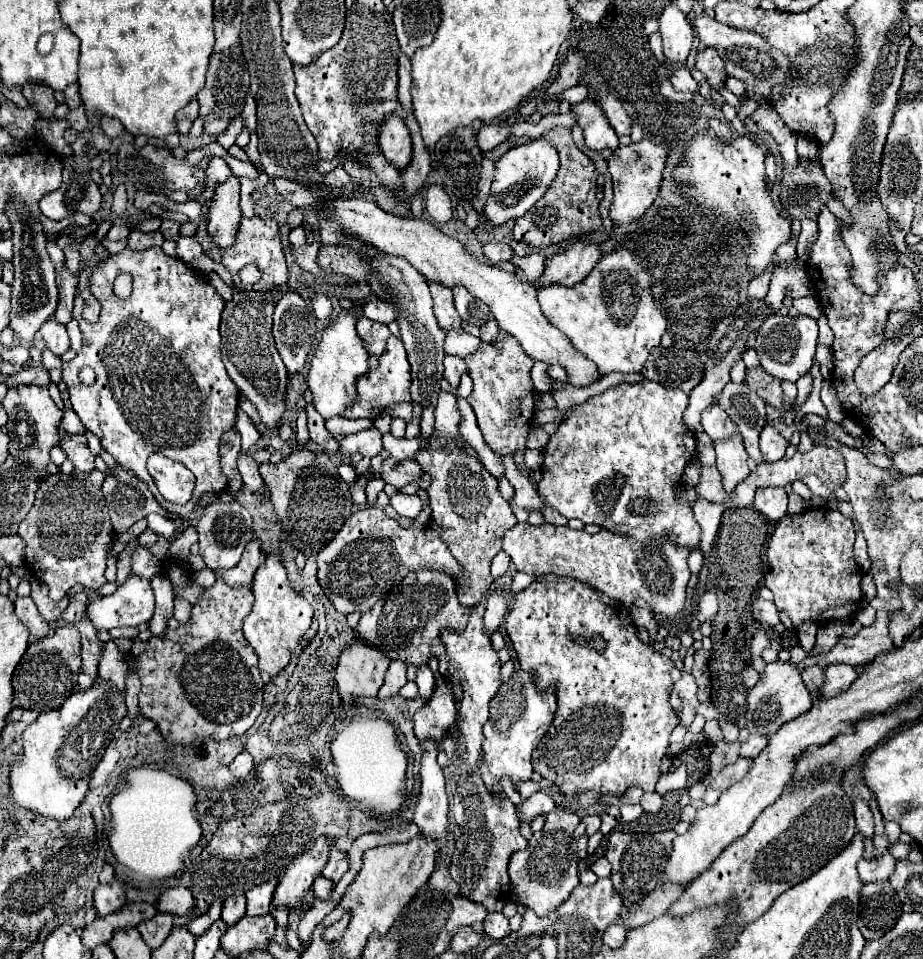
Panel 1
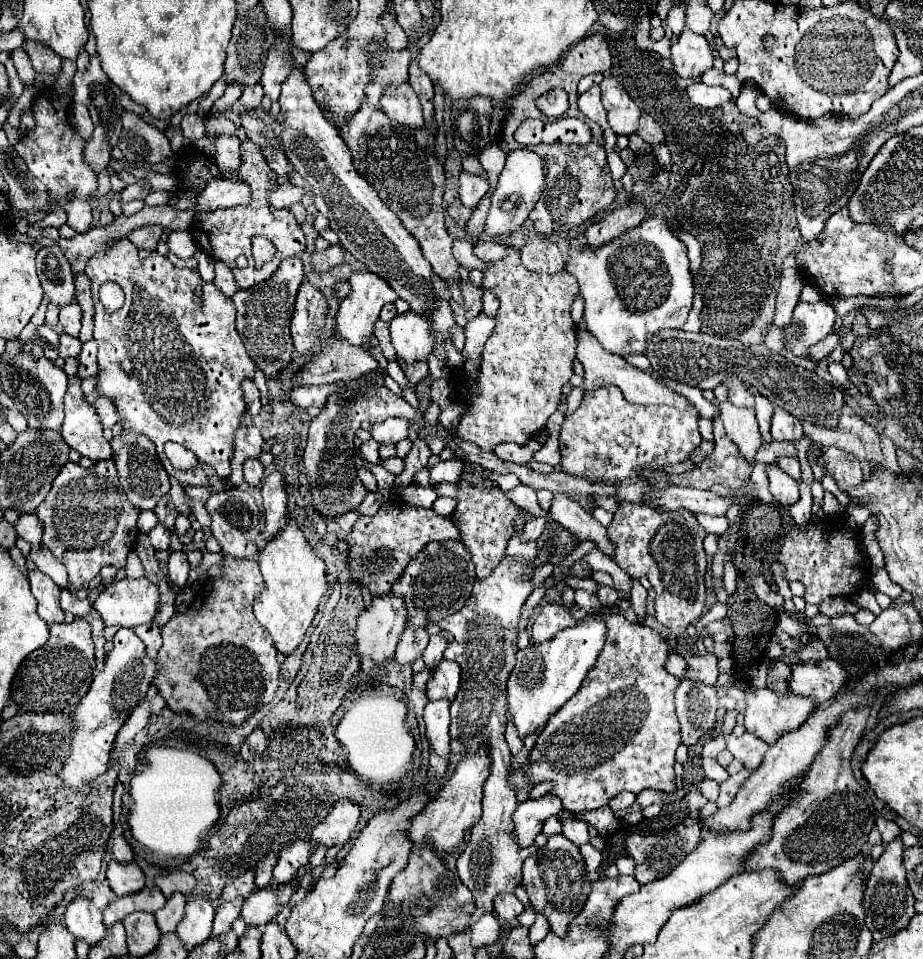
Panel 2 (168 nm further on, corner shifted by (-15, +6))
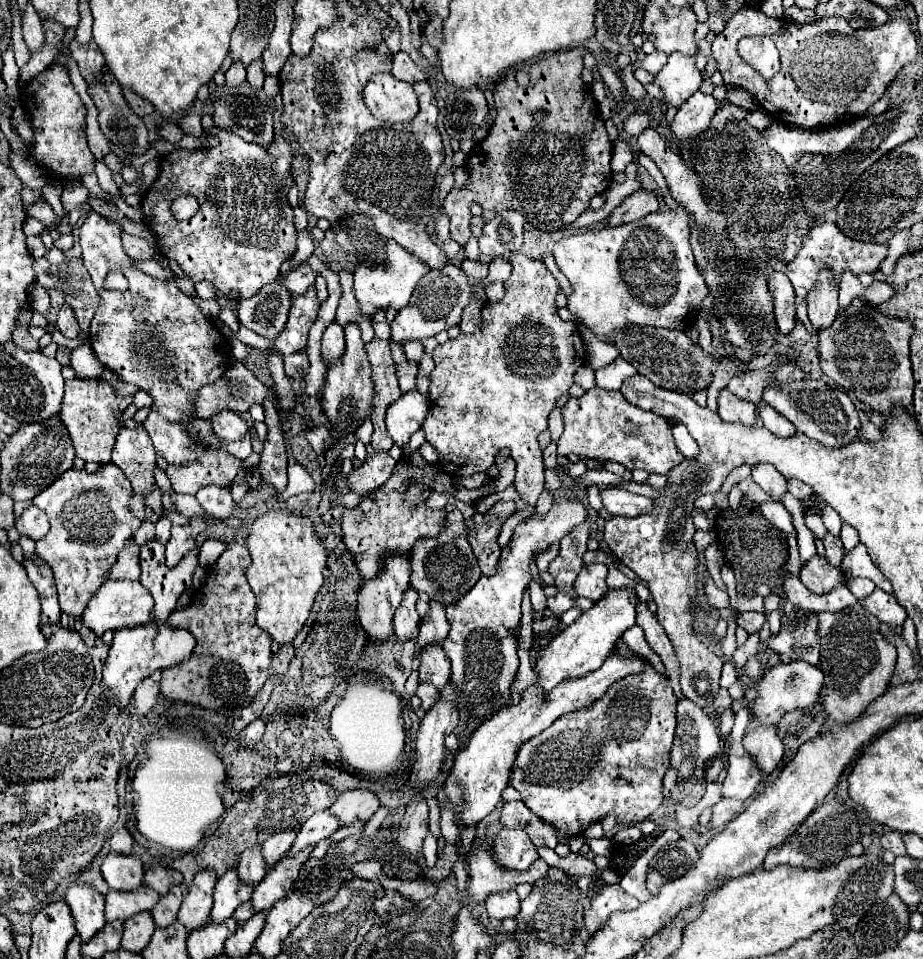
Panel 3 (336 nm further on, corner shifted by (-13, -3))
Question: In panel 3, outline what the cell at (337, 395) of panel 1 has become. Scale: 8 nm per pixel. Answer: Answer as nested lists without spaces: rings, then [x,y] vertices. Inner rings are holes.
[[[387,241],[387,265],[385,267],[365,267],[363,263],[359,263],[353,273],[353,291],[355,291],[355,299],[357,299],[361,315],[373,317],[379,309],[401,311],[401,307],[405,307],[405,303],[409,301],[417,281],[427,271],[429,271],[429,267],[423,261],[419,261],[415,255],[407,253],[395,241]]]

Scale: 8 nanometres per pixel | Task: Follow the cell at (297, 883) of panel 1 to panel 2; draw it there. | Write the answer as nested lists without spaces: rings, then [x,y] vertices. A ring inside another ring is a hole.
[[[347,798],[337,800],[329,808],[325,820],[311,832],[311,838],[315,840],[315,844],[325,844],[327,848],[341,846],[349,840],[351,832],[359,824],[359,816],[361,816],[361,806],[353,804]]]

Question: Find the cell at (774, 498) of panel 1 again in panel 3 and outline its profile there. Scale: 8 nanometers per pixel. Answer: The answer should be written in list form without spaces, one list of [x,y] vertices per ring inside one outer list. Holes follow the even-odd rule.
[[[759,463],[757,467],[753,467],[751,473],[753,481],[773,499],[773,501],[781,501],[783,495],[787,493],[787,481],[785,477],[769,463]]]

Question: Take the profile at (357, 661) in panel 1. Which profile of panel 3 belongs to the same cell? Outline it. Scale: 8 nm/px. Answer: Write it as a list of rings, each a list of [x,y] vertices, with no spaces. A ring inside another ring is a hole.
[[[391,557],[385,561],[385,569],[371,581],[363,581],[357,599],[357,617],[365,635],[375,643],[385,643],[393,635],[393,617],[399,609],[405,591],[409,589],[409,559]]]

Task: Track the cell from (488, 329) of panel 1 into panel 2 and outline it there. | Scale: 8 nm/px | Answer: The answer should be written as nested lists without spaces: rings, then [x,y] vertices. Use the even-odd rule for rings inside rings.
[[[485,290],[485,294],[483,294],[483,312],[487,312],[491,318],[495,318],[497,308],[499,308],[499,300],[497,300],[495,292],[493,290]]]

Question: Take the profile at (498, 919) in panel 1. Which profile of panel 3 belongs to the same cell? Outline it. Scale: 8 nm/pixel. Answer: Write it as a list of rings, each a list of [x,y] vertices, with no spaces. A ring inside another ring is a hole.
[[[505,891],[505,893],[493,893],[489,895],[489,899],[485,901],[485,907],[487,907],[487,913],[489,917],[493,919],[507,919],[507,917],[515,917],[519,913],[519,897],[515,891]]]

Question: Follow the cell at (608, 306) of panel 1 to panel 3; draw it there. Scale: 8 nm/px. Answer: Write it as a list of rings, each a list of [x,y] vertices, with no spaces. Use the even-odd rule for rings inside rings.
[[[680,207],[651,213],[635,223],[601,227],[559,241],[553,257],[573,287],[567,309],[605,343],[611,343],[611,337],[627,325],[689,329],[701,301],[707,297],[707,285],[695,269],[689,237],[688,214]]]

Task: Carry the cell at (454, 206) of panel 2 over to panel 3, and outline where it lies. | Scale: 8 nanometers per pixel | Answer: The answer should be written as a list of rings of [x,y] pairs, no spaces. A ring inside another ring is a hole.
[[[583,47],[571,49],[571,51],[561,51],[553,53],[549,57],[537,59],[533,63],[523,63],[521,67],[509,69],[501,81],[495,87],[495,107],[497,107],[497,119],[495,125],[491,127],[489,135],[475,145],[473,153],[469,155],[467,161],[467,171],[469,171],[469,185],[463,189],[451,189],[443,201],[443,209],[449,215],[451,221],[451,239],[457,241],[461,247],[467,243],[471,237],[469,231],[469,221],[471,221],[471,211],[469,205],[476,202],[483,208],[490,211],[503,211],[505,209],[517,209],[525,215],[527,223],[531,223],[535,229],[543,233],[553,233],[563,229],[563,225],[573,223],[583,211],[589,209],[591,197],[603,193],[609,183],[611,183],[611,143],[605,133],[603,121],[595,121],[597,113],[597,103],[581,81],[581,73],[585,69],[583,57],[589,51]],[[523,69],[529,75],[529,85],[521,87],[515,81],[515,71]],[[537,109],[547,109],[549,117],[545,121],[535,121],[533,113]]]

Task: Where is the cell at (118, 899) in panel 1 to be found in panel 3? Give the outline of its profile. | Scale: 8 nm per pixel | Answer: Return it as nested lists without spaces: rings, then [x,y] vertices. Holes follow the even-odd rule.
[[[109,853],[101,863],[101,873],[113,891],[135,891],[143,885],[143,863],[131,855]]]

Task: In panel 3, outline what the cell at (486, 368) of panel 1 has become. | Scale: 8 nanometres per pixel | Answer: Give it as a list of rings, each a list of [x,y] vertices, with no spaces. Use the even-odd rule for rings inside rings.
[[[513,253],[509,257],[509,263],[511,263],[513,271],[511,271],[511,277],[505,281],[505,297],[499,303],[485,303],[483,305],[481,317],[483,317],[485,329],[479,335],[459,335],[453,341],[447,341],[443,345],[437,345],[435,355],[433,355],[435,369],[431,373],[431,385],[429,385],[431,409],[429,409],[429,415],[427,415],[425,423],[423,423],[423,431],[425,431],[427,441],[439,451],[439,465],[443,467],[443,471],[447,471],[449,475],[455,475],[455,477],[465,477],[465,475],[473,475],[473,473],[487,471],[494,464],[494,457],[498,451],[503,449],[503,447],[511,449],[511,457],[517,463],[517,475],[515,475],[517,493],[527,503],[525,509],[533,509],[535,503],[537,503],[537,499],[539,499],[539,495],[541,495],[541,491],[543,491],[543,485],[545,485],[545,477],[543,477],[543,471],[545,469],[543,469],[543,457],[541,457],[543,453],[541,453],[541,449],[537,445],[537,435],[547,429],[547,417],[555,409],[555,401],[569,391],[569,387],[573,385],[573,373],[585,363],[583,361],[585,359],[585,345],[581,341],[579,327],[573,321],[563,321],[559,317],[559,313],[557,313],[555,297],[561,291],[561,287],[559,287],[559,281],[553,277],[553,273],[541,261],[529,259],[529,257],[519,255],[519,253]]]

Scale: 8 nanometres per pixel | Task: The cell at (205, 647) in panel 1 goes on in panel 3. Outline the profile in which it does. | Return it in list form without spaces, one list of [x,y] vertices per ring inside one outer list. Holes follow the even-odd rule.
[[[231,543],[217,563],[209,567],[207,581],[193,593],[191,605],[169,615],[169,627],[187,629],[195,635],[197,645],[187,661],[161,671],[163,697],[219,711],[245,707],[263,689],[273,653],[269,635],[255,625],[255,595],[245,579],[247,567],[247,547],[243,543]]]

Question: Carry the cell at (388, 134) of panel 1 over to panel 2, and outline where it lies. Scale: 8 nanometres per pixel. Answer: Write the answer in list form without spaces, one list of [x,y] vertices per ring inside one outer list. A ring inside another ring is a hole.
[[[401,82],[397,86],[385,86],[383,96],[381,96],[381,108],[383,112],[411,128],[419,128],[423,124],[423,112],[421,112],[421,102],[411,90],[409,82]]]

